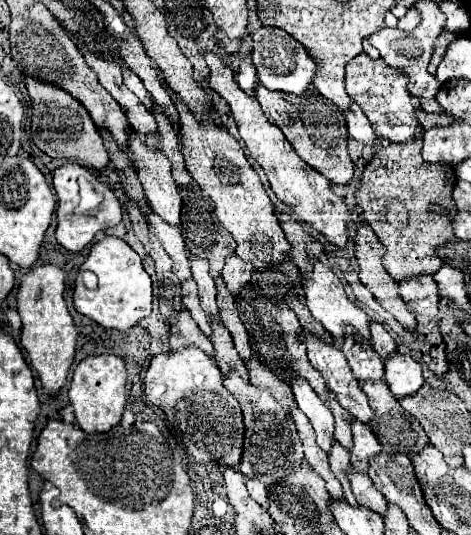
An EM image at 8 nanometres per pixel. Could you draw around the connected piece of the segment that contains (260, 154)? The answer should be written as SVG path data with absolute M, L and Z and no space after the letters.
M213 53L205 55L205 61L211 69L211 79L209 85L213 91L217 91L231 107L231 115L237 121L241 139L247 145L249 155L265 169L267 179L271 183L273 193L305 223L309 223L315 231L327 237L329 243L337 247L347 247L349 241L349 225L353 225L353 215L349 207L331 191L331 183L317 173L313 167L309 167L293 149L293 145L285 139L285 135L275 127L273 123L267 121L267 117L261 111L261 105L257 103L255 97L247 97L245 91L239 89L235 83L233 71Z

